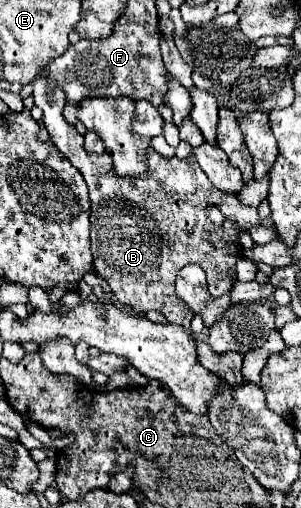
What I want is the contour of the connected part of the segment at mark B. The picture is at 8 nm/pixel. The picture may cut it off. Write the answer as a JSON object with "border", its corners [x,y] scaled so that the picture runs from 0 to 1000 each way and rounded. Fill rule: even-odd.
{"border":[[[126,152],[106,163],[106,191],[146,219],[146,250],[166,262],[173,281],[272,337],[279,356],[292,360],[306,396],[299,482],[312,530],[359,553],[372,577],[405,600],[472,620],[492,612],[532,612],[565,636],[591,636],[631,652],[631,628],[645,616],[578,577],[591,533],[625,518],[658,518],[684,533],[698,581],[731,585],[757,577],[784,553],[784,514],[804,506],[804,482],[791,474],[777,435],[791,435],[804,451],[837,443],[910,451],[910,435],[897,427],[870,431],[850,407],[804,404],[784,384],[698,364],[698,352],[671,341],[645,309],[551,313],[498,289],[485,297],[485,364],[465,356],[472,348],[392,352],[365,305],[292,305],[279,293],[279,270],[206,230],[219,187],[173,175],[153,156]],[[698,404],[738,415],[738,443],[711,443],[684,423]]]}

